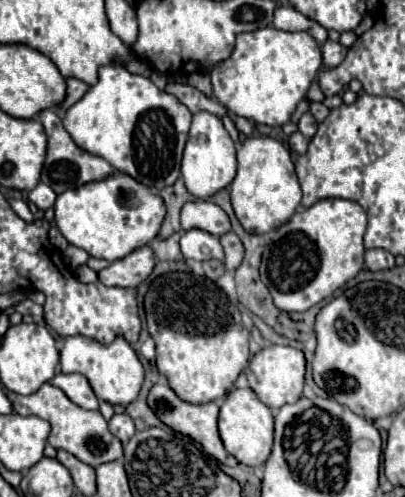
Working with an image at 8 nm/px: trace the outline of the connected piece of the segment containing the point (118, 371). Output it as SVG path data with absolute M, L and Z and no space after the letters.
M75 335L67 337L61 349L61 371L63 373L81 373L87 377L91 389L95 391L97 399L103 399L111 405L129 405L137 399L141 385L143 385L143 365L133 351L133 347L123 339L117 337L111 345L101 345L89 337Z

